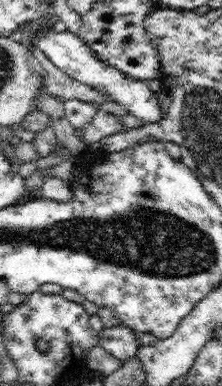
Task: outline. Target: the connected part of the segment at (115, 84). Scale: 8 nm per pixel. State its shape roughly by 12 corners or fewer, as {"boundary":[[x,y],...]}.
{"boundary":[[35,30],[35,47],[128,114],[164,119],[146,81],[100,60],[74,30]]}

